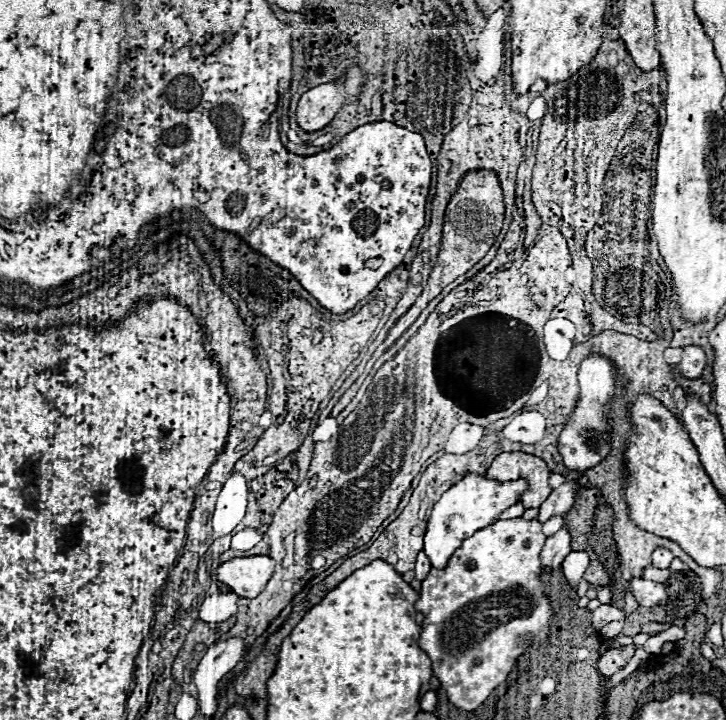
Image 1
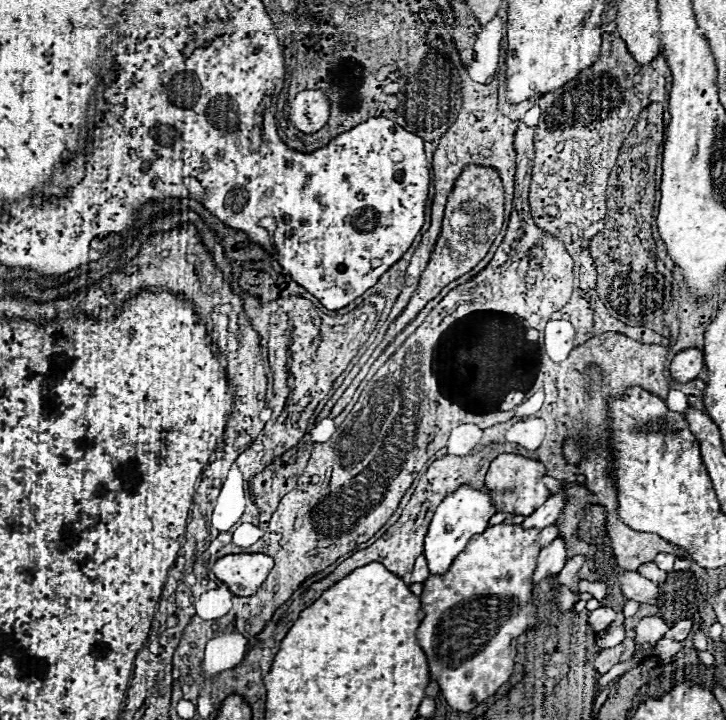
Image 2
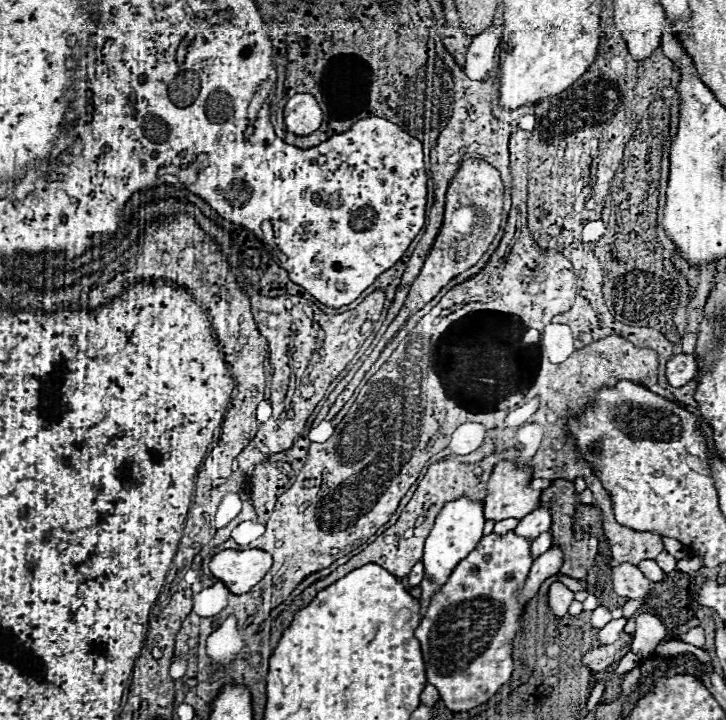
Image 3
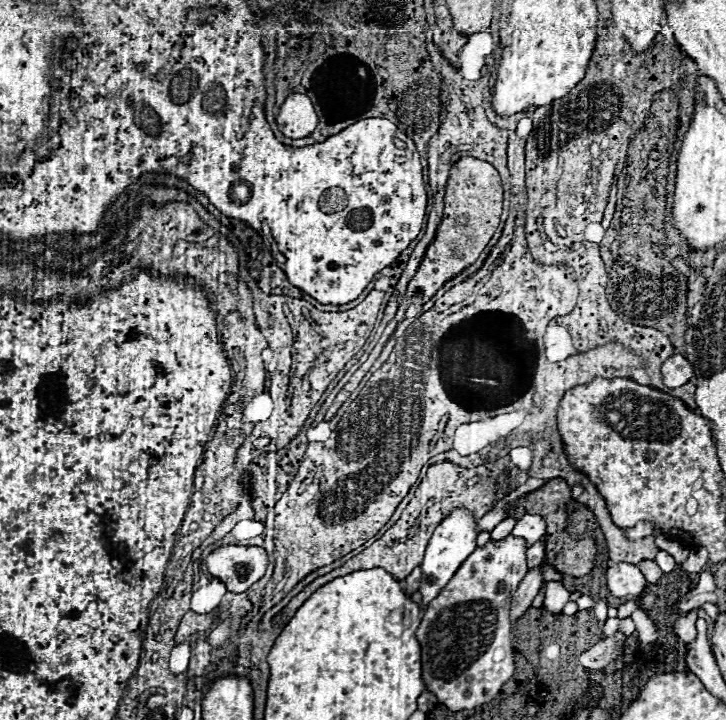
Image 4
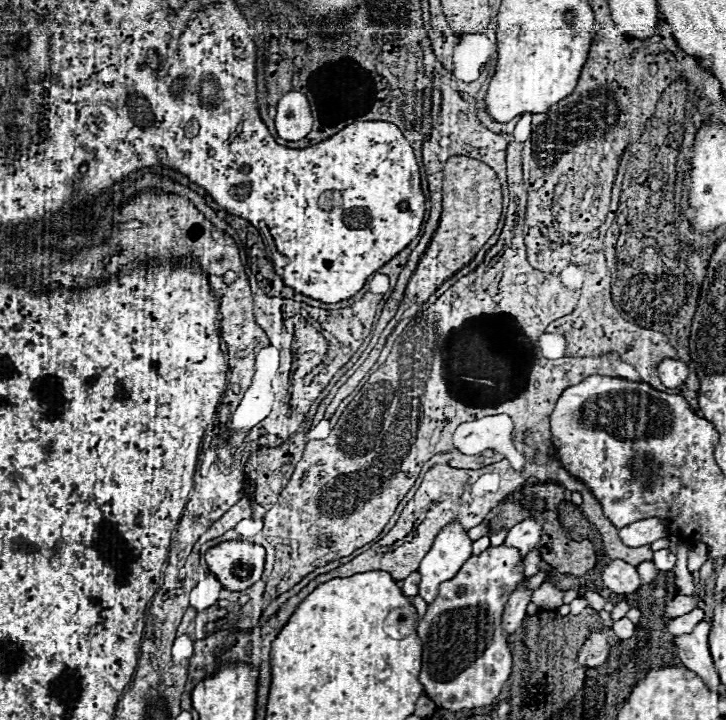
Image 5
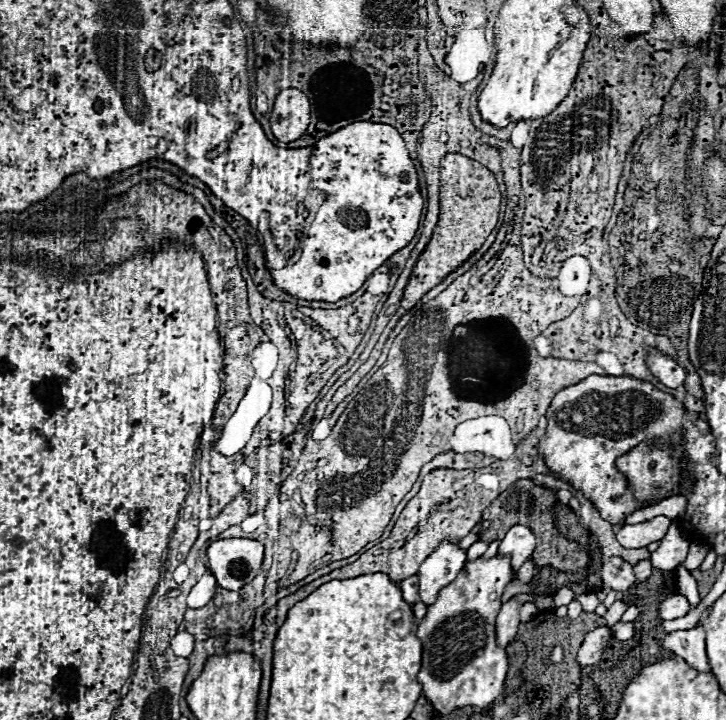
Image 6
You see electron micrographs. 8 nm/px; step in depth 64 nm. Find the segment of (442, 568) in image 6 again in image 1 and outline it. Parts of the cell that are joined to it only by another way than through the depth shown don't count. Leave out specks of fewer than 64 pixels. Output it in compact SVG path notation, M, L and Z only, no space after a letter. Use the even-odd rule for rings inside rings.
M466 474L450 490L446 490L442 498L432 506L424 536L424 552L428 554L432 566L444 568L448 564L448 558L464 542L464 538L470 538L472 534L476 534L476 530L482 530L492 522L498 522L500 514L514 506L524 490L528 490L528 482L524 478L512 482L496 482L488 478L488 474Z

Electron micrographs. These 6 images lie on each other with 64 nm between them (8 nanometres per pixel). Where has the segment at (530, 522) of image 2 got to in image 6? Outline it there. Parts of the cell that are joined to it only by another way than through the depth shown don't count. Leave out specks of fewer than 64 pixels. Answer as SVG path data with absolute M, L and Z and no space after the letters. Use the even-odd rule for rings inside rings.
M516 524L502 538L498 552L500 554L510 554L512 568L518 570L532 556L534 546L536 546L536 534L532 532L532 528L530 526Z

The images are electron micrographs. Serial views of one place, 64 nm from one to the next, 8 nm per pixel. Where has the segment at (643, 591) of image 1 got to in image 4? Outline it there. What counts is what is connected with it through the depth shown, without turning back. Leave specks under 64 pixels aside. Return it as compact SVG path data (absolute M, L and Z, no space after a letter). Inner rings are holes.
M618 562L612 568L608 568L606 580L608 580L610 592L618 598L624 598L624 596L638 598L648 584L642 572L638 570L638 566L628 562Z

